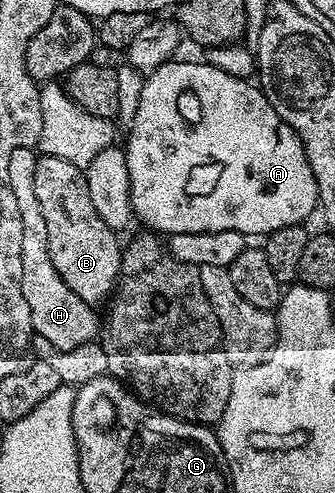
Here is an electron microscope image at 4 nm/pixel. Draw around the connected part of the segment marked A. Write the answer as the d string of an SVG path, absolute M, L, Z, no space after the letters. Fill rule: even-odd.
M172 59L166 61L164 65L158 67L158 69L149 73L144 78L145 86L143 87L142 94L139 98L139 109L135 113L135 119L132 124L128 126L129 131L129 143L124 144L125 158L127 159L127 171L129 172L129 178L131 179L131 203L133 204L133 211L138 222L142 221L142 226L148 227L150 230L156 231L161 235L172 235L175 233L210 233L211 231L239 231L246 235L252 235L252 233L261 233L260 235L268 235L279 231L283 227L291 227L292 225L300 225L308 222L308 217L312 215L313 209L318 208L319 202L317 199L317 180L315 175L311 171L311 163L307 163L307 155L305 154L305 148L303 143L299 139L299 135L293 128L288 125L281 116L275 111L275 107L271 107L271 103L266 99L265 94L261 92L260 88L252 80L236 78L235 75L229 75L226 71L221 70L219 67L215 67L208 63L201 63L196 65L193 61L179 61L179 59Z

